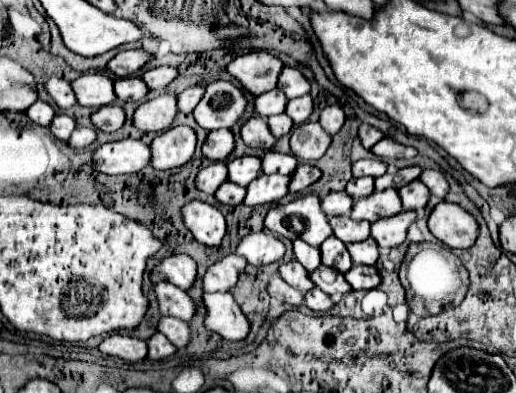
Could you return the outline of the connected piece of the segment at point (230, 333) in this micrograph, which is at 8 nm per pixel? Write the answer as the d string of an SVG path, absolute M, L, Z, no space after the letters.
M205 293L203 301L207 307L205 325L211 331L227 341L243 341L249 335L251 323L231 293Z

